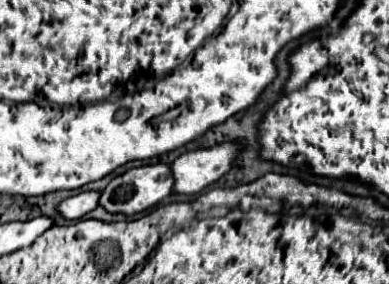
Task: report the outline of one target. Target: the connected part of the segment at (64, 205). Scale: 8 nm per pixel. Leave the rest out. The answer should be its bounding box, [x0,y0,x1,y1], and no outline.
[59,192,99,220]

